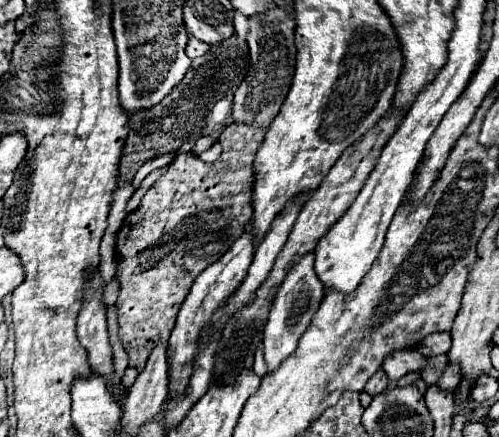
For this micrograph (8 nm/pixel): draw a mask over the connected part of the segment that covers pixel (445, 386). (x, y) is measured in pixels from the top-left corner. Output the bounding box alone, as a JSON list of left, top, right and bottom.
[438,364,458,390]

